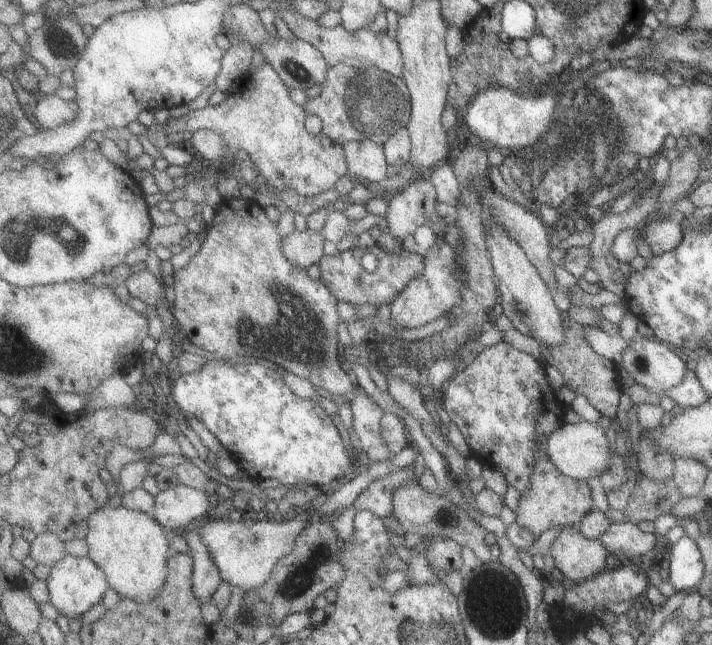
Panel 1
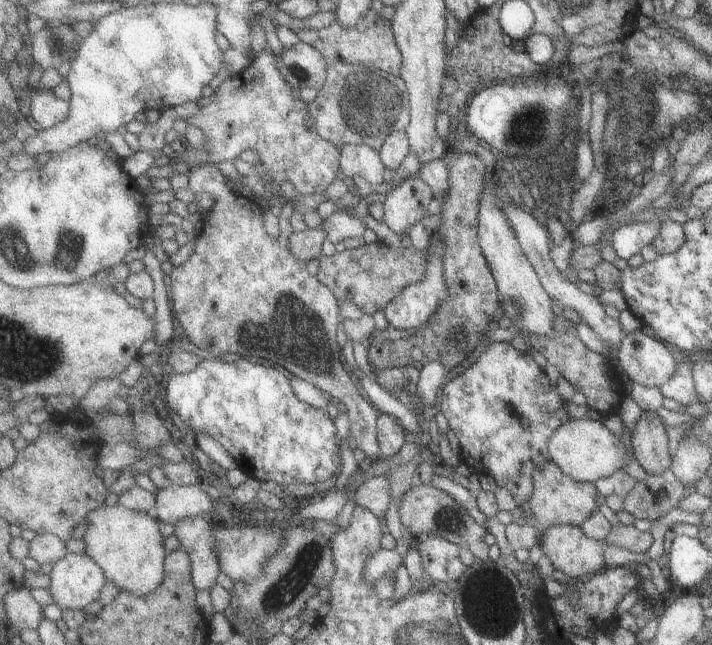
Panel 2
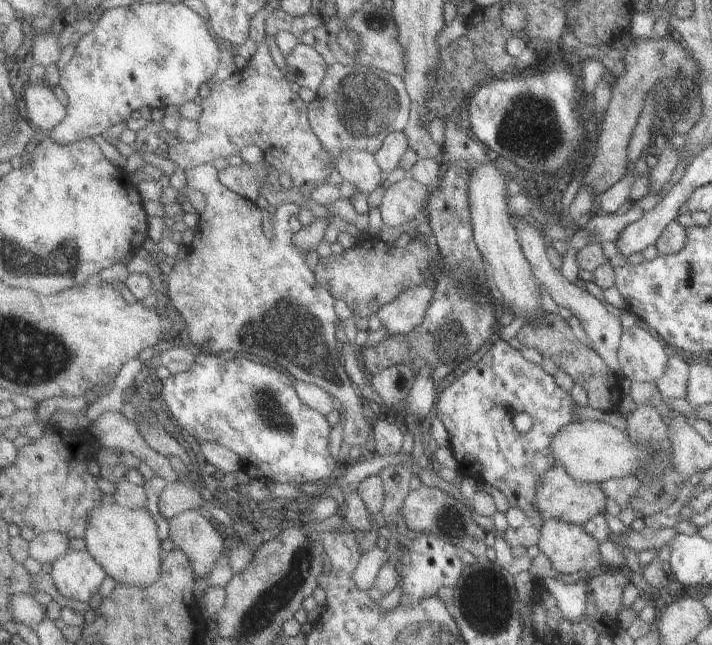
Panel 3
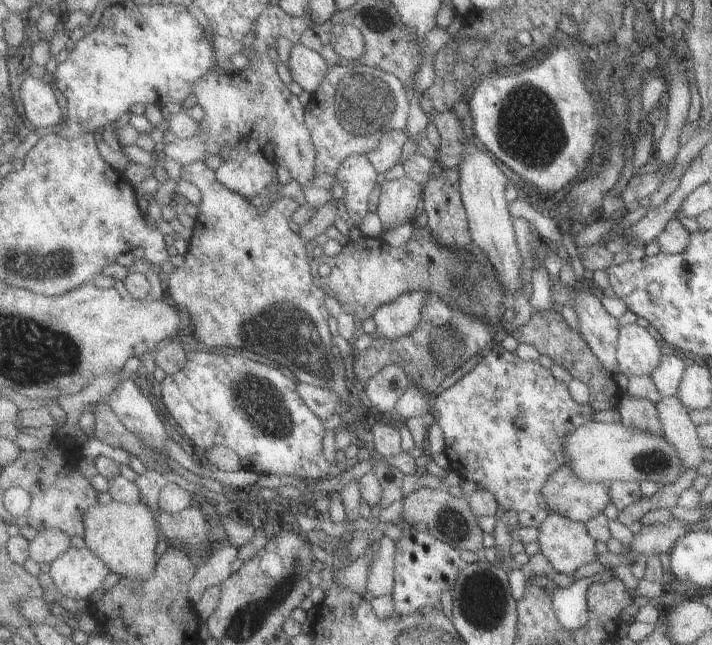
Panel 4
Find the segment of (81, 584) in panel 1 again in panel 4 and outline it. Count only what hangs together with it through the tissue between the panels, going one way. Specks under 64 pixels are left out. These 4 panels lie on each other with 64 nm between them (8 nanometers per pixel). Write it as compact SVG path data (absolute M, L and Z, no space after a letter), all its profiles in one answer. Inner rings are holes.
M71 548L67 550L61 558L57 558L51 564L51 576L57 584L57 588L65 594L65 598L75 598L75 600L89 600L89 596L97 590L103 588L103 582L113 570L107 566L107 562L95 554L91 548Z

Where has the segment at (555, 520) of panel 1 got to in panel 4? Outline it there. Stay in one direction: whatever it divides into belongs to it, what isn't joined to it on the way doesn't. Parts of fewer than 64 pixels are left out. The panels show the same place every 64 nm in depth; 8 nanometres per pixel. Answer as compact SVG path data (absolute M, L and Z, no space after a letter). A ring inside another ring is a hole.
M563 466L551 476L543 488L543 496L551 506L551 512L585 524L595 516L601 516L613 502L609 482L583 480L571 466Z

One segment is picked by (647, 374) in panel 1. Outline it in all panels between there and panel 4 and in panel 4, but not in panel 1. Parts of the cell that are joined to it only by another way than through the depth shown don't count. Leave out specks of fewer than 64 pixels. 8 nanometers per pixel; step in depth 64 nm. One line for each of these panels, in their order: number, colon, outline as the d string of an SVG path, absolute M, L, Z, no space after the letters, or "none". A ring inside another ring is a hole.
2: M641 328L627 334L619 348L619 370L629 382L661 388L675 372L677 364L665 340L647 336Z
3: M631 326L623 332L619 346L621 376L631 382L655 382L669 364L669 354L663 348L665 342L659 336L651 336L639 326Z
4: M627 324L621 326L617 356L621 372L627 378L653 374L653 370L661 364L663 358L661 342L655 336L651 336L643 326Z

